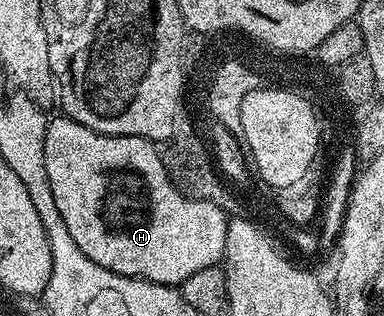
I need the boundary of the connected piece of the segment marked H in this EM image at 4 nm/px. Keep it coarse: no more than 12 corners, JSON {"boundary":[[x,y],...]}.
{"boundary":[[63,114],[58,214],[90,262],[179,286],[229,217],[178,191],[153,141]]}

